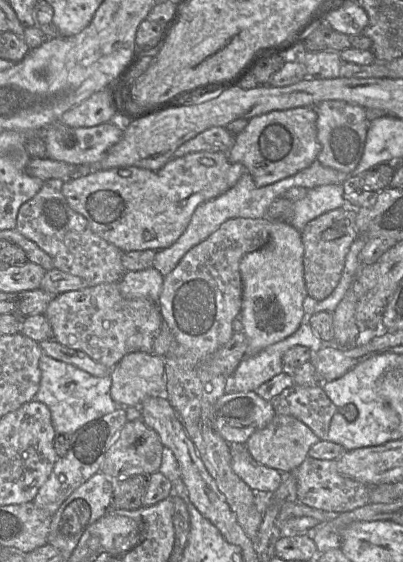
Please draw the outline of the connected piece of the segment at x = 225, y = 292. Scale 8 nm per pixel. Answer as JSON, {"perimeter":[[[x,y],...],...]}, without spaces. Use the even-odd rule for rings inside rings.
{"perimeter":[[[234,218],[222,223],[207,239],[192,247],[181,258],[177,266],[164,276],[162,291],[157,301],[162,318],[167,323],[176,342],[176,346],[163,357],[166,381],[165,397],[179,416],[206,469],[236,514],[239,525],[254,541],[257,539],[263,520],[263,514],[255,504],[255,492],[232,470],[231,445],[212,427],[212,409],[216,401],[226,393],[227,377],[202,370],[199,368],[199,363],[224,346],[233,336],[232,322],[240,313],[242,305],[240,261],[245,254],[256,251],[269,242],[273,222],[274,220],[268,218]]]}

